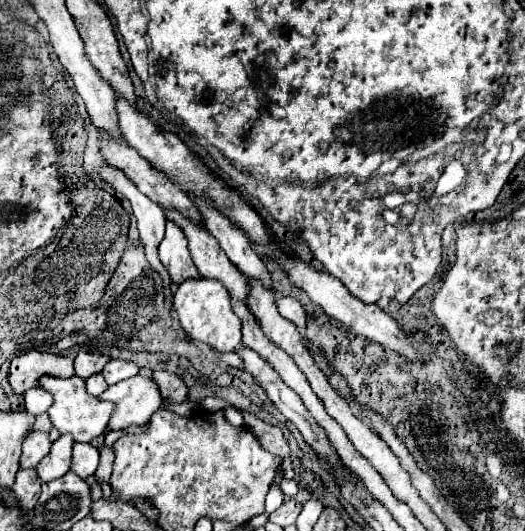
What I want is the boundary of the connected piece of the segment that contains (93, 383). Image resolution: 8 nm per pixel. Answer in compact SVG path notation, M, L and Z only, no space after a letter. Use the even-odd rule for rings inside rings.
M98 373L98 375L92 375L92 377L86 381L86 389L88 389L90 395L98 397L102 391L106 391L106 381L104 381L104 377L102 377L100 373Z

